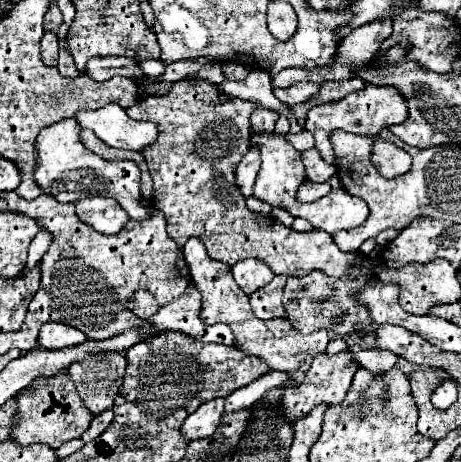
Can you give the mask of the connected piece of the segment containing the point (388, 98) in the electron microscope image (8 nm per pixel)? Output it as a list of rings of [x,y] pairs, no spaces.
[[[367,84],[365,90],[353,92],[345,96],[341,102],[331,102],[331,104],[319,104],[309,110],[307,120],[305,120],[305,130],[309,130],[315,138],[315,148],[321,152],[321,158],[327,164],[335,164],[335,152],[331,146],[331,134],[335,130],[351,132],[351,134],[375,134],[391,124],[399,124],[407,120],[407,100],[405,96],[393,88],[393,86],[373,86]]]

